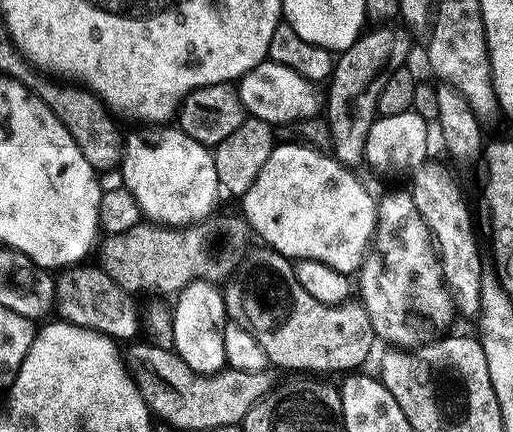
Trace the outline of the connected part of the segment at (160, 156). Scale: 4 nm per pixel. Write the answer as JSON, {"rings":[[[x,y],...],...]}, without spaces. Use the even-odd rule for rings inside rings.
{"rings":[[[180,127],[165,128],[154,136],[126,131],[119,169],[122,182],[136,197],[142,213],[162,226],[189,226],[214,211],[219,197],[212,151],[195,142]]]}

